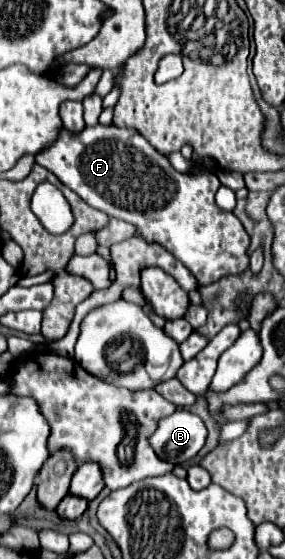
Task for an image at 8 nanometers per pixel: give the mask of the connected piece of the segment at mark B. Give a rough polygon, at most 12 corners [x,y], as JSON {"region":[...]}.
{"region":[[187,410],[159,422],[151,446],[183,464],[203,448],[207,428]]}

